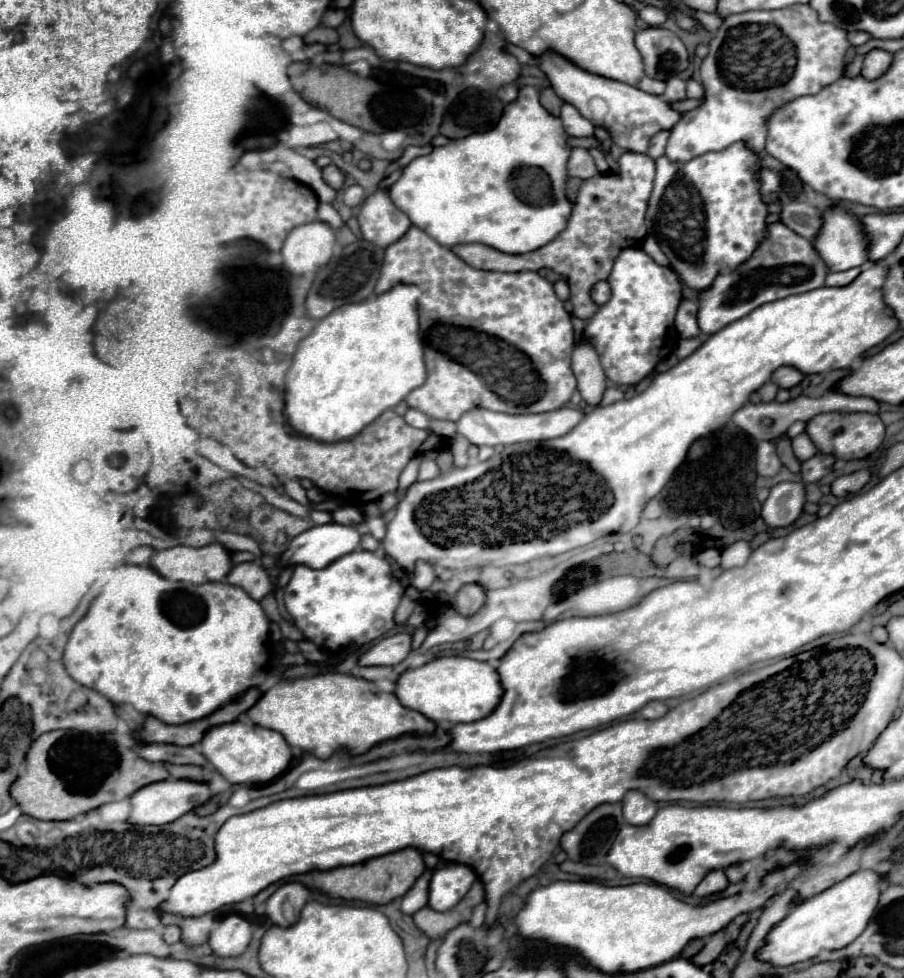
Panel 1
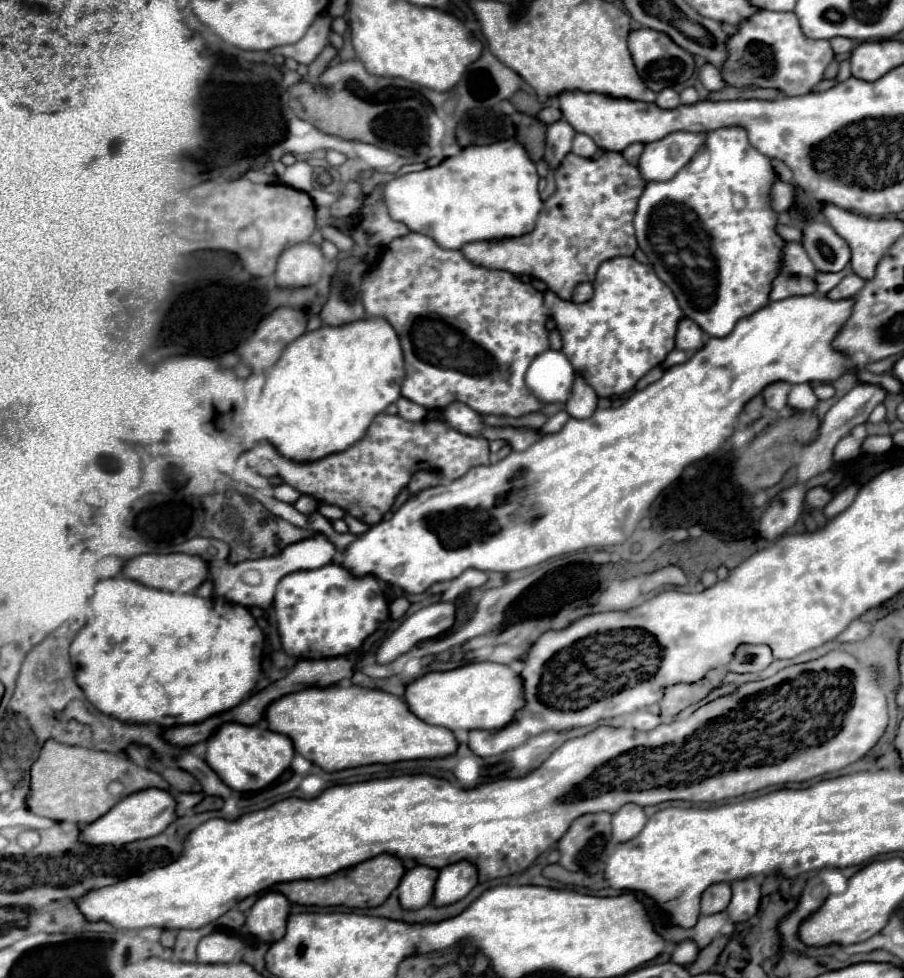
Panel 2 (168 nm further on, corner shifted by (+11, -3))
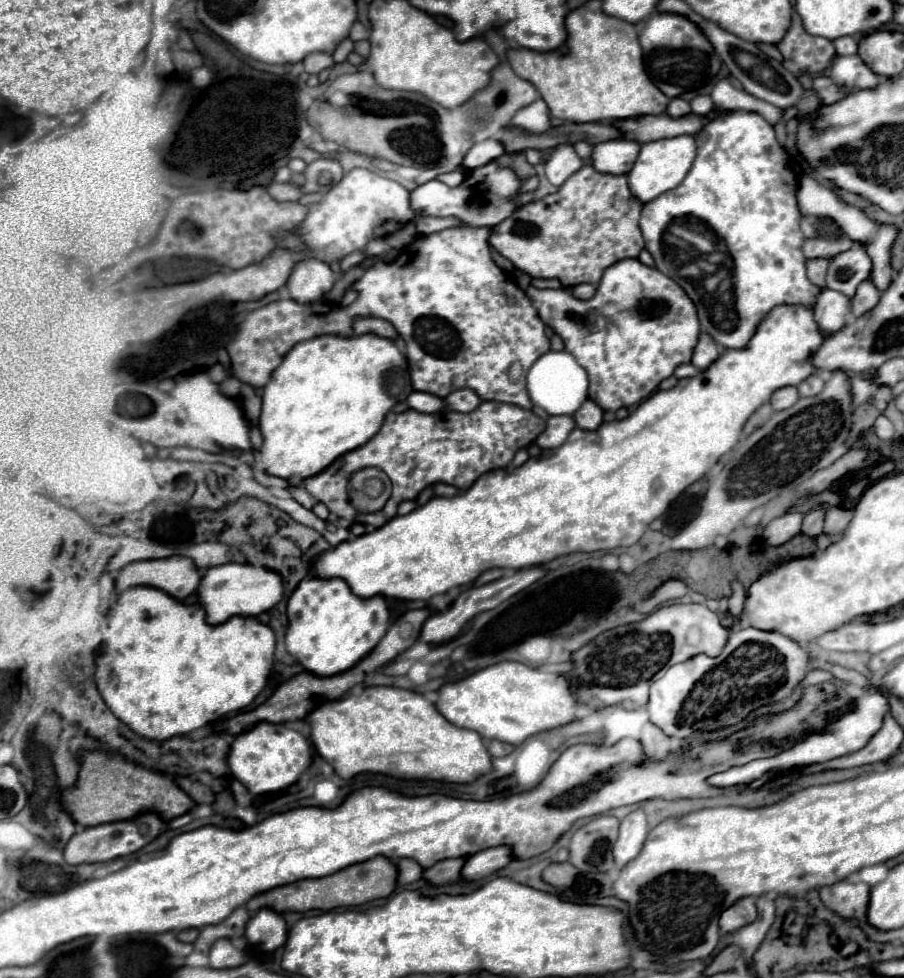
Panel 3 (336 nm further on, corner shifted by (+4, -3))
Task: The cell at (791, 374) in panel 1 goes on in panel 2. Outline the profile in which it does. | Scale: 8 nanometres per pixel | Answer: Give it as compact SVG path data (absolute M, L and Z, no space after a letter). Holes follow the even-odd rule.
M778 381L778 383L772 383L768 385L764 391L762 391L762 397L766 401L766 407L772 409L772 411L782 411L788 403L788 391L790 391L790 383L784 383L784 381Z

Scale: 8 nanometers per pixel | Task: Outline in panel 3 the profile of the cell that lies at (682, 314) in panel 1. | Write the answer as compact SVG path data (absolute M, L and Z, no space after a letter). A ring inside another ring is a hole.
M701 333L701 335L699 335L699 343L697 343L695 349L693 349L693 359L691 359L691 363L693 363L699 371L703 371L703 369L707 369L717 357L719 357L719 347L717 347L717 343L713 341L713 337L711 337L709 333Z

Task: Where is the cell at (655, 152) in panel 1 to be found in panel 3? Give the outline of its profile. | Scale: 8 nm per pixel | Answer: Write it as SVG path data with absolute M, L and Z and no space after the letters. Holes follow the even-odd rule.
M629 139L605 141L593 147L591 163L601 173L613 173L613 175L629 173L637 161L639 149L641 149L639 143Z

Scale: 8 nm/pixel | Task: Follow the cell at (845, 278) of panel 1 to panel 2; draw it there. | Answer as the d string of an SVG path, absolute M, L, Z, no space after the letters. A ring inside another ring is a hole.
M852 273L852 275L844 277L842 283L840 283L836 289L832 289L832 293L828 293L828 297L830 297L832 301L852 299L852 297L856 297L856 293L864 287L864 283L866 283L866 281L864 281L862 277L856 277L856 275Z

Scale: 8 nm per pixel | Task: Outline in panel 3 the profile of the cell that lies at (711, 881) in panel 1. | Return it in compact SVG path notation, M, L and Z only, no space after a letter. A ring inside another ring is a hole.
M741 897L735 905L731 905L719 915L719 931L721 933L737 931L739 927L751 923L755 917L757 917L757 909L753 897Z

